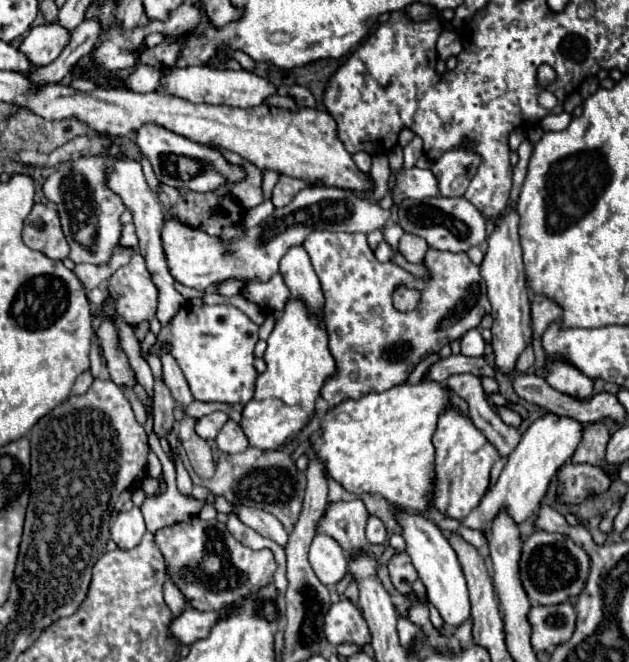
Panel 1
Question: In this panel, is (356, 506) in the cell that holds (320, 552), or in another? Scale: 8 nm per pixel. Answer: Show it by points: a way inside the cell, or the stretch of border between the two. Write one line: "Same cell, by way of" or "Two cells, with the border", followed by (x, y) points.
Two cells, with the border (318, 532), (326, 533), (327, 535), (333, 537), (333, 539), (335, 539), (335, 541), (337, 541), (337, 543), (341, 545), (343, 551), (347, 555)

